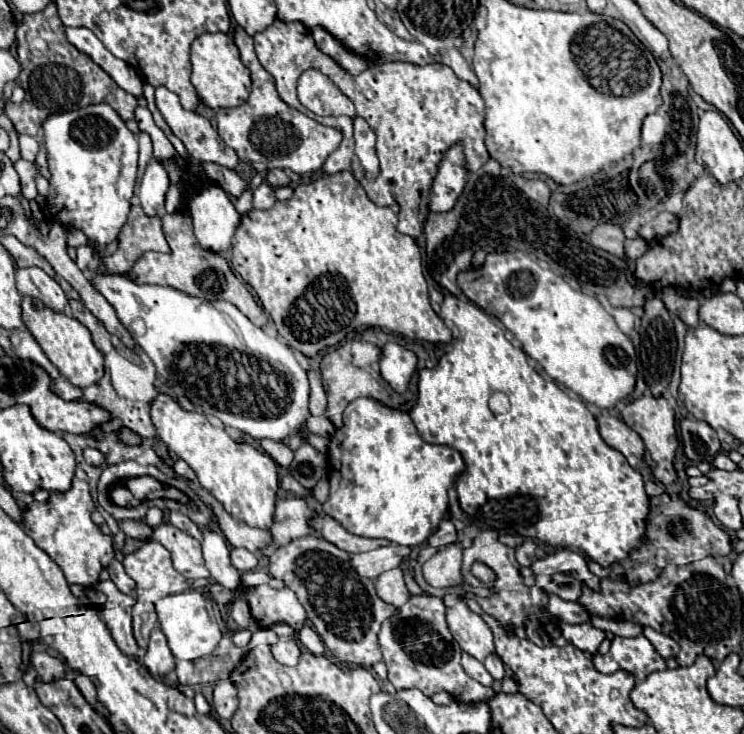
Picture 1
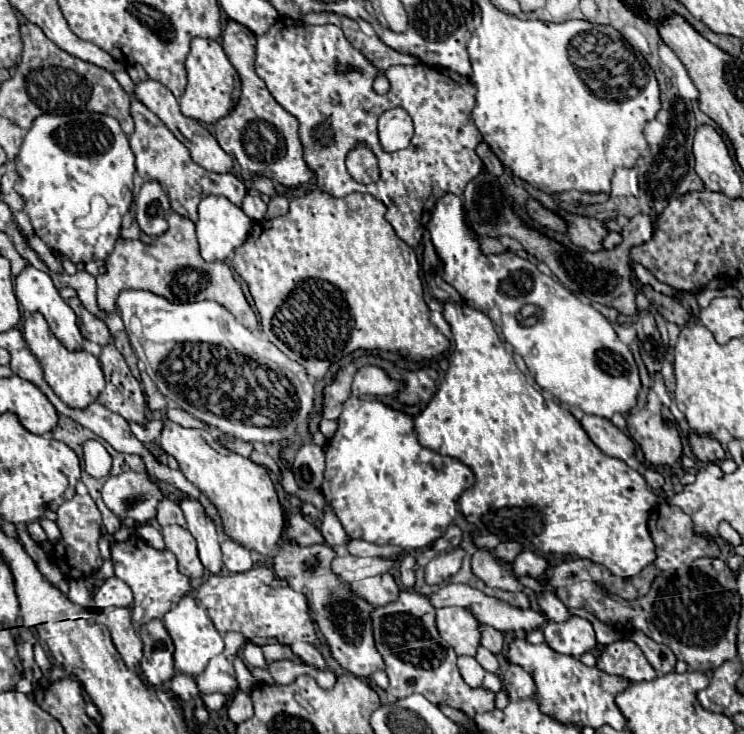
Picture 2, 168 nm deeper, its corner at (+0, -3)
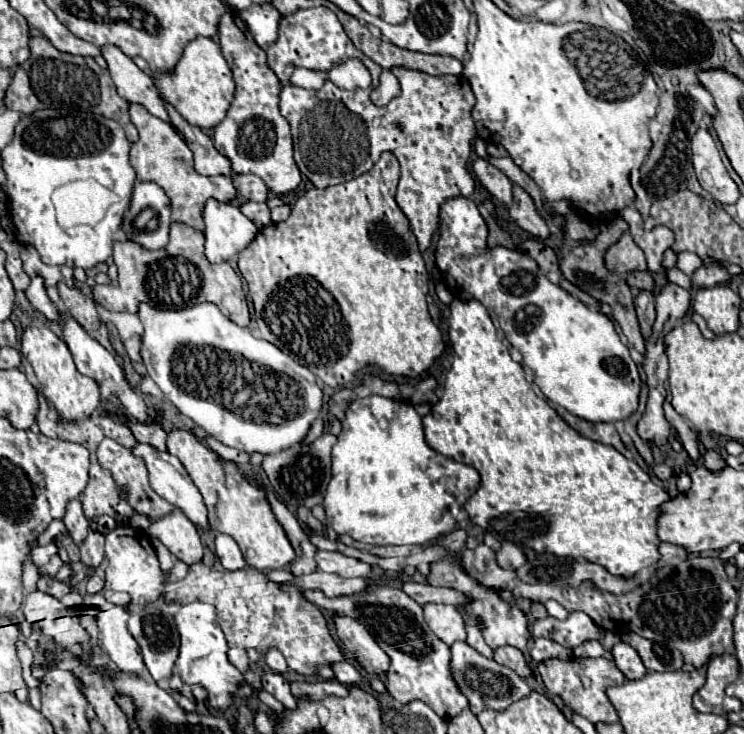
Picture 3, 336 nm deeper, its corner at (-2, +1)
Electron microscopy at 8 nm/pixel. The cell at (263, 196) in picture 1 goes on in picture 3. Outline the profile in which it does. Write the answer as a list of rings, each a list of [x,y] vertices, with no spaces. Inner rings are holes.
[[[245,202],[241,206],[241,212],[245,216],[249,216],[249,220],[253,220],[253,224],[257,224],[257,228],[265,228],[267,224],[271,224],[269,218],[269,206],[267,204],[259,204],[259,202]]]

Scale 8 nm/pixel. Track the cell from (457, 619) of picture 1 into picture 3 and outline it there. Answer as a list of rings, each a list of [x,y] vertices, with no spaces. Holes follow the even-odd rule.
[[[425,604],[423,616],[433,634],[445,644],[453,644],[457,640],[465,640],[465,620],[457,606],[449,604]]]

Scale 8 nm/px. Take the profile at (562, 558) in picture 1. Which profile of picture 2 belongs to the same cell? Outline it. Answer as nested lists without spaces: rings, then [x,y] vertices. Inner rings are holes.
[[[523,550],[523,552],[517,556],[517,560],[513,562],[513,566],[515,566],[515,574],[517,574],[517,576],[529,574],[529,576],[533,576],[533,578],[539,578],[539,576],[543,576],[543,572],[549,568],[549,562],[547,562],[545,558],[541,558],[541,556],[537,556],[537,554],[531,552],[531,550]]]

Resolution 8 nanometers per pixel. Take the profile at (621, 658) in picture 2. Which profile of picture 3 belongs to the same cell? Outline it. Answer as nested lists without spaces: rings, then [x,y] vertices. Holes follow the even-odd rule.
[[[625,642],[615,644],[613,650],[611,650],[611,654],[613,654],[613,658],[615,658],[617,668],[625,674],[627,680],[639,680],[639,678],[645,676],[647,670],[645,670],[645,666],[641,664],[641,658],[637,656],[637,652],[635,652],[629,644],[625,644]]]

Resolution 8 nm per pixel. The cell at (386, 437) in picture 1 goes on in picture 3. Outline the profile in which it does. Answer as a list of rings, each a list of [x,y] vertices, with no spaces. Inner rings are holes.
[[[369,396],[355,400],[345,412],[343,430],[333,448],[333,478],[329,482],[323,508],[327,526],[337,534],[349,534],[353,540],[373,546],[424,546],[455,528],[457,514],[477,488],[479,474],[471,466],[449,460],[425,442],[421,416],[411,404],[383,396]]]

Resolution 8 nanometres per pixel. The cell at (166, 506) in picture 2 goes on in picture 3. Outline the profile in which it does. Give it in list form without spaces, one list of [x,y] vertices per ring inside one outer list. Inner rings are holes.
[[[103,438],[103,442],[97,448],[97,460],[99,460],[101,468],[111,472],[113,480],[127,494],[127,502],[135,508],[135,512],[149,516],[149,520],[159,520],[159,518],[163,518],[165,514],[169,514],[173,510],[173,506],[165,498],[161,498],[157,492],[153,492],[153,488],[149,486],[149,476],[147,476],[145,464],[139,458],[135,458],[129,448],[117,444],[111,438]]]

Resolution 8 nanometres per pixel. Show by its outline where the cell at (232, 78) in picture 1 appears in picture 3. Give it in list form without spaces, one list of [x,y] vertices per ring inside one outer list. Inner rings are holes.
[[[195,38],[193,42],[189,42],[177,66],[169,72],[155,74],[153,84],[161,100],[171,104],[189,124],[203,130],[215,128],[225,118],[235,92],[231,68],[227,66],[219,44],[213,42],[211,38]]]

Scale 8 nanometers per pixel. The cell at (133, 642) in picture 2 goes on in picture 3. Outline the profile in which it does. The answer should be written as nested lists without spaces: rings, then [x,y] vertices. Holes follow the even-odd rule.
[[[113,606],[111,610],[99,612],[99,642],[119,670],[141,676],[145,672],[145,664],[141,660],[139,644],[127,630],[127,620],[129,614],[123,606]]]

